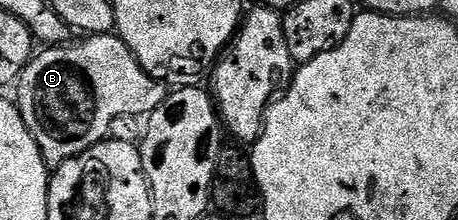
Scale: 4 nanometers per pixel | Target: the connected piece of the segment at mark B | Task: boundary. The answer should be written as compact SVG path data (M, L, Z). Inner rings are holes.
M117 33L91 34L83 37L82 42L71 40L43 49L35 53L26 69L22 71L17 83L18 98L16 105L22 112L22 119L27 122L42 153L42 159L47 167L63 166L69 158L80 156L88 148L107 141L111 137L110 129L117 118L138 118L149 116L153 110L164 104L168 93L167 83L152 76L147 67L128 48L125 37ZM86 82L90 85L90 94L94 97L94 107L86 118Z

